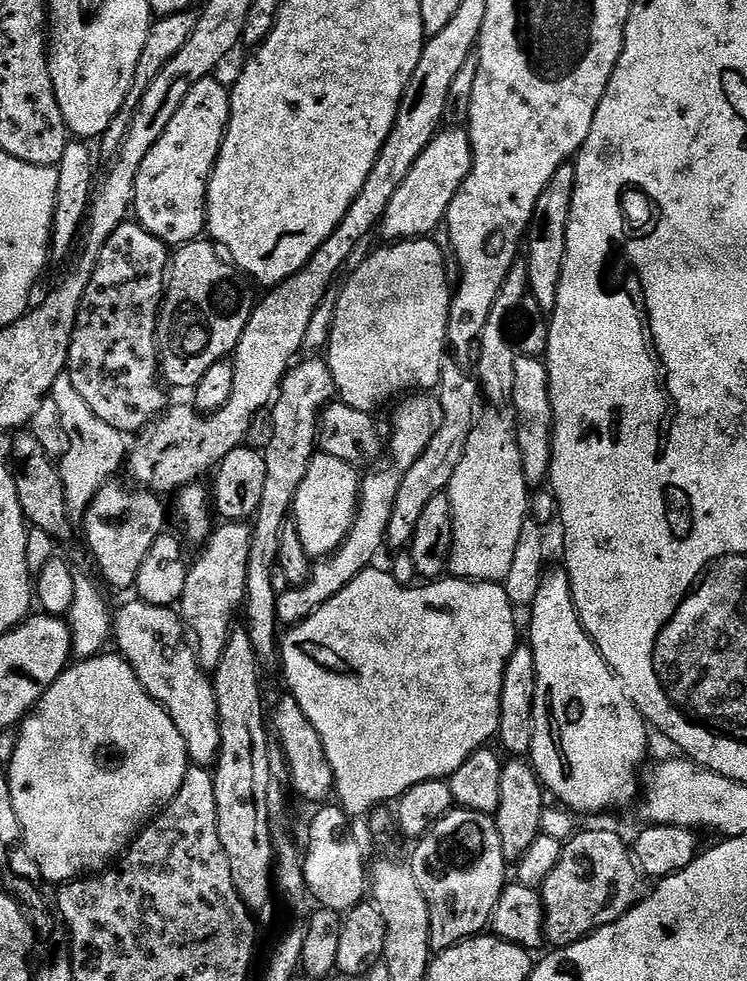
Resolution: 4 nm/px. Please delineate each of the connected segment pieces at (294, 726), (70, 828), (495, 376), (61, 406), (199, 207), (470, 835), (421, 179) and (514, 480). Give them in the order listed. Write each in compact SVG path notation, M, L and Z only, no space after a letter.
M283 694L270 704L270 728L274 733L275 743L280 745L288 763L288 779L293 793L296 792L313 806L320 806L333 795L336 783L334 772L330 770L330 758L326 758L326 746L322 746L322 738L318 738L318 730L314 730L310 718L302 714L302 706L290 694Z
M108 655L80 658L65 668L63 674L54 682L54 686L50 686L46 694L42 694L36 707L20 721L14 758L6 766L10 798L14 802L14 814L20 823L23 851L28 853L35 864L37 873L41 877L44 875L46 879L53 880L53 885L56 886L67 884L69 880L81 879L85 874L99 874L105 871L136 839L140 829L176 797L190 767L186 742L182 742L182 734L178 734L178 726L174 726L164 705L144 689L142 682L138 682L134 670L124 661L123 656Z
M518 258L512 264L510 274L506 276L506 281L502 284L501 290L495 299L494 306L491 307L490 316L486 326L480 334L478 341L478 366L476 365L476 377L480 383L483 399L496 410L507 410L512 408L514 392L514 362L517 353L515 347L510 346L504 332L504 324L508 314L523 305L523 300L529 293L528 287L528 264L525 259Z
M67 374L60 376L58 382L54 382L50 399L54 406L58 406L58 414L61 415L62 430L68 445L63 456L59 457L58 467L62 486L65 490L68 515L73 518L83 517L94 494L113 479L116 471L125 467L130 451L129 433L122 430L114 430L114 426L102 422L90 406L86 406L86 398L74 390L74 382L70 382Z
M209 78L198 82L182 98L178 114L154 142L150 154L142 158L136 179L134 220L162 243L169 246L188 244L205 235L208 223L208 179L216 165L230 118L232 97L227 87Z
M453 807L413 848L410 867L430 910L433 953L481 935L492 923L494 906L506 883L506 861L495 819L487 812Z
M448 126L437 132L430 146L418 154L418 162L414 162L394 198L390 198L390 206L386 206L386 214L378 225L379 234L388 242L431 237L435 228L447 221L450 202L454 202L454 194L458 194L471 169L472 143L467 131L460 126Z
M473 428L466 442L466 454L462 454L446 493L452 507L450 572L462 580L504 582L513 565L515 543L530 516L530 485L522 470L515 435L495 436L482 428Z

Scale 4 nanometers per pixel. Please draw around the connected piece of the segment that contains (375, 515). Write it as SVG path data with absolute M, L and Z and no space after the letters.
M421 390L415 394L405 395L396 406L396 413L392 416L392 441L389 439L386 444L386 459L363 473L356 517L346 538L329 556L319 557L313 563L312 575L308 577L307 582L289 587L284 590L288 592L281 591L277 595L276 617L281 625L300 624L306 618L310 618L313 608L321 608L350 581L358 578L362 570L373 567L375 560L372 559L379 554L380 547L382 549L385 547L390 526L390 510L394 510L394 498L398 495L398 486L402 486L406 470L410 470L410 466L414 466L414 462L422 458L422 450L430 446L430 438L434 438L442 422L439 395Z

